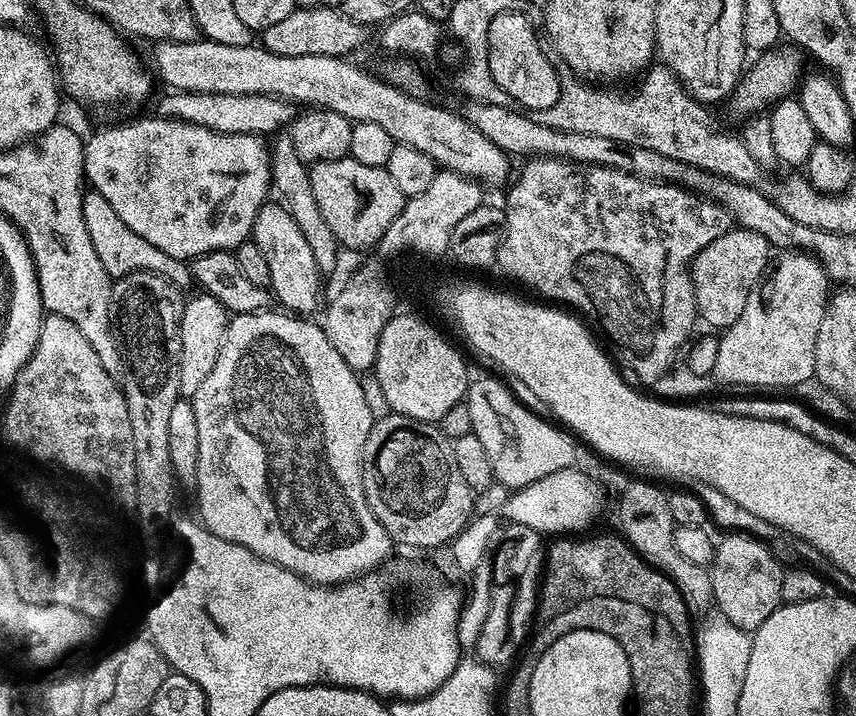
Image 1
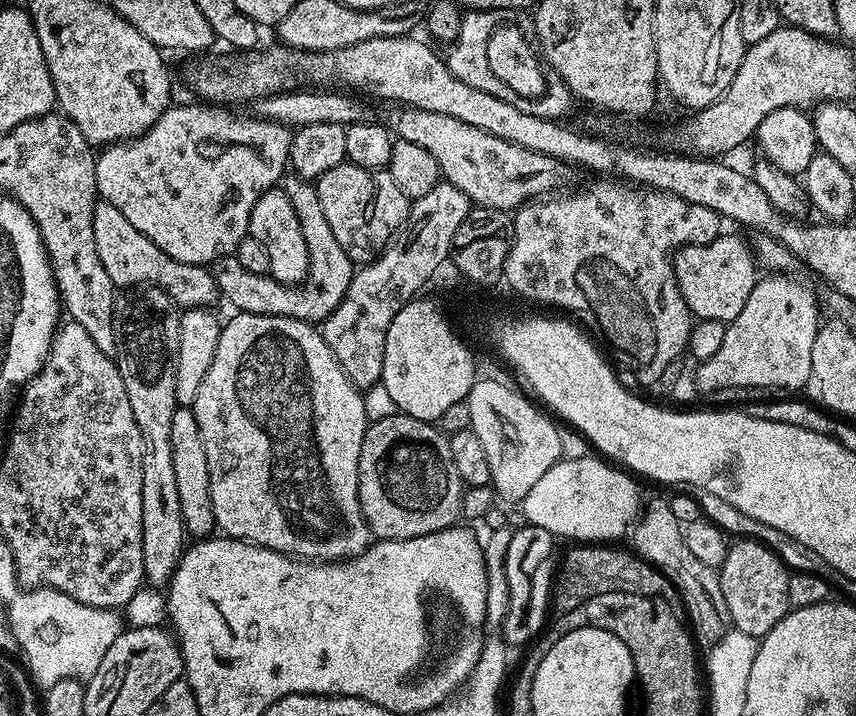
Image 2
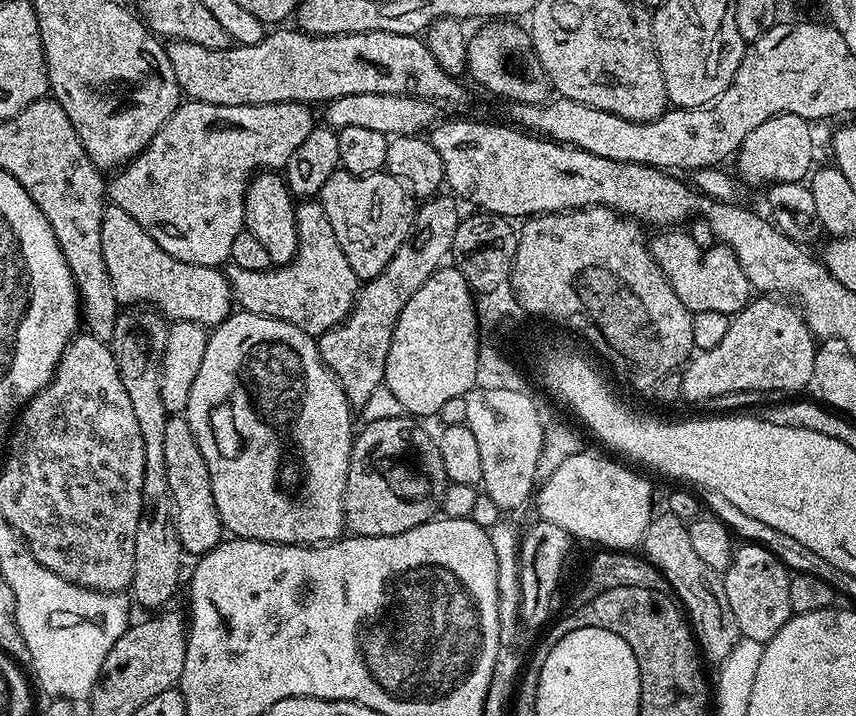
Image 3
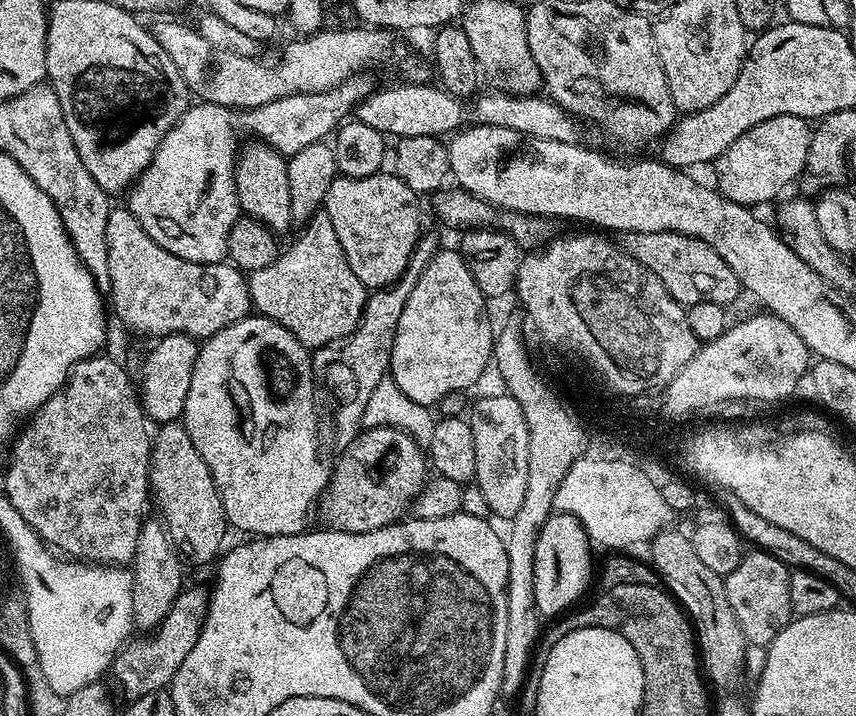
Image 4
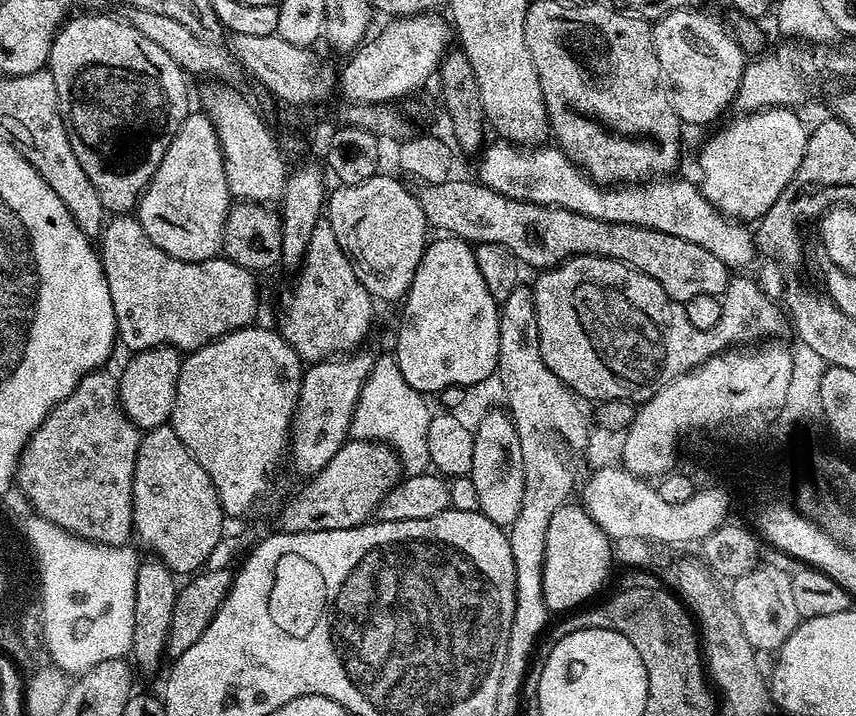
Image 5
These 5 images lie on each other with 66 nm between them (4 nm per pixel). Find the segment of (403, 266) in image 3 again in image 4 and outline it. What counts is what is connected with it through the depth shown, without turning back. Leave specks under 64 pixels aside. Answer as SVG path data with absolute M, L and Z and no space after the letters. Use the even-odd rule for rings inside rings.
M428 234L421 235L400 279L395 280L388 288L375 289L369 295L355 330L343 340L337 340L335 344L328 344L311 353L312 372L322 385L323 391L325 388L336 403L337 449L344 449L362 430L366 402L370 402L370 394L374 394L378 382L382 382L389 375L394 338L398 334L398 318L402 318L406 298L410 298L410 290L414 290L422 270L426 270L430 258L434 258L437 251L435 238Z

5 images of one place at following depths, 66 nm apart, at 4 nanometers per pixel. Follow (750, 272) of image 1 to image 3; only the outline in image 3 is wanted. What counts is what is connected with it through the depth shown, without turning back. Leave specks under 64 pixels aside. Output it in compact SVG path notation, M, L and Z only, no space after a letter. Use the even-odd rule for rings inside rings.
M660 230L650 240L652 257L654 262L658 262L666 282L670 282L674 294L678 294L688 312L714 310L729 318L735 316L754 296L752 283L748 281L738 258L719 242L713 243L713 248L703 248L694 237L680 231L684 230Z

